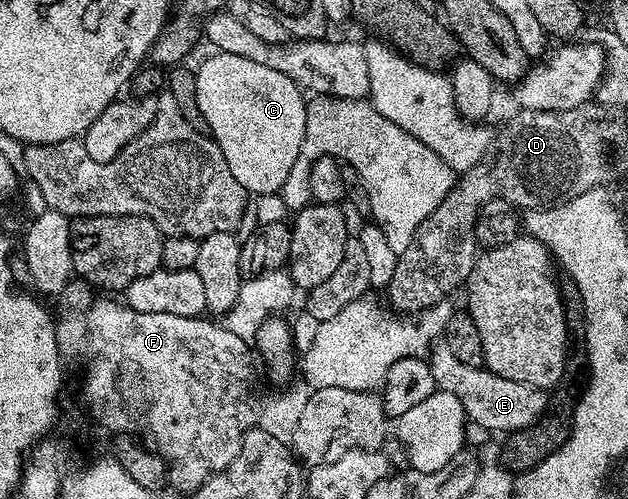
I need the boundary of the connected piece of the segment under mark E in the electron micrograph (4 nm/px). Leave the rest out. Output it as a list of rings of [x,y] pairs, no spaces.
[[[443,340],[437,341],[431,347],[426,358],[430,372],[434,372],[436,389],[450,392],[462,403],[465,419],[484,430],[497,430],[500,436],[507,436],[515,430],[524,430],[539,422],[549,409],[549,395],[536,386],[531,386],[518,380],[506,380],[484,366],[462,364],[462,360],[454,357],[454,352],[446,348]]]

